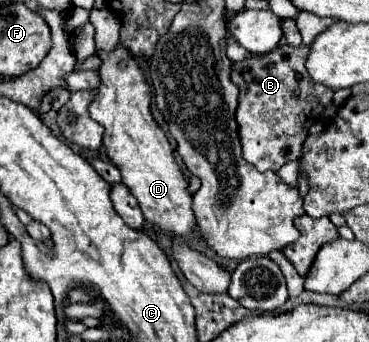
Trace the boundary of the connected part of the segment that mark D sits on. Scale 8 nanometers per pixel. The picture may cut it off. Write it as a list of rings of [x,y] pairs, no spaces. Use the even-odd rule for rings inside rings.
[[[123,46],[109,54],[97,54],[103,60],[101,68],[97,70],[101,76],[101,86],[97,88],[97,96],[89,112],[91,118],[105,128],[103,144],[107,148],[107,156],[121,170],[121,180],[137,198],[145,220],[161,232],[189,238],[191,232],[195,232],[195,216],[191,210],[193,196],[187,192],[187,178],[175,162],[173,148],[167,142],[165,132],[151,116],[151,88],[145,82],[141,68],[135,60],[131,60]],[[119,60],[125,60],[127,68],[119,68]]]

